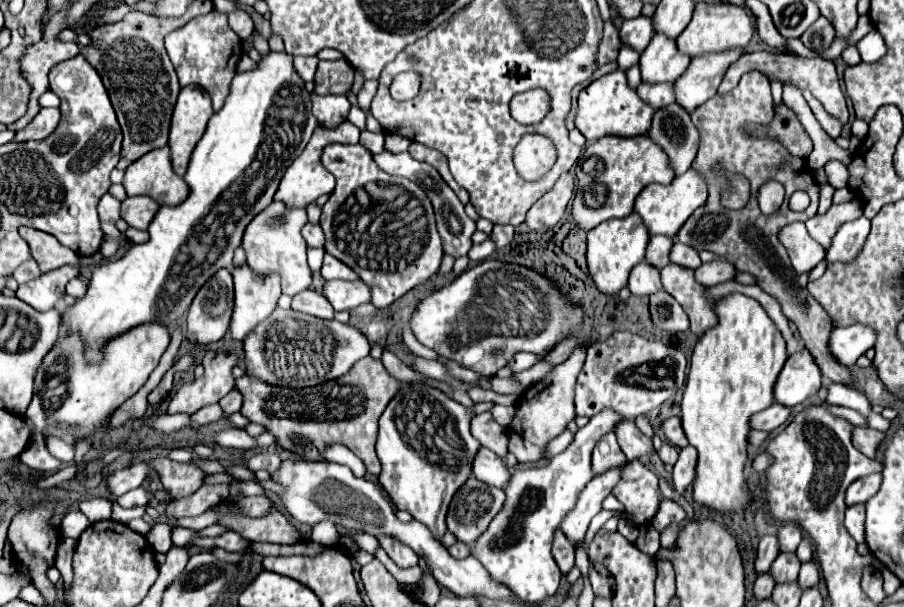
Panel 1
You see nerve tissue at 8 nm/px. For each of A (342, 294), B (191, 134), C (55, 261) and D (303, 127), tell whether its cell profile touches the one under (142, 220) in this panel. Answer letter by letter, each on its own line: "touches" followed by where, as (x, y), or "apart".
A: apart
B: apart
C: apart
D: touches (152, 219)

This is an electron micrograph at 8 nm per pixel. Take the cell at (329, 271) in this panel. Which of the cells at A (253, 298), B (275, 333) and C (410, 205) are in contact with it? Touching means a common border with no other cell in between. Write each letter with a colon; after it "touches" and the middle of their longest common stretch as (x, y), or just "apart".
A: apart
B: apart
C: touches (344, 263)

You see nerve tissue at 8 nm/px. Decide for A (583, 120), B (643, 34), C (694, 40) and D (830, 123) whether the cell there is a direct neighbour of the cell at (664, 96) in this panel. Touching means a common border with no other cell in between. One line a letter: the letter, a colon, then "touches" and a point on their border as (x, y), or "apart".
A: touches (644, 101)
B: apart
C: apart
D: apart

